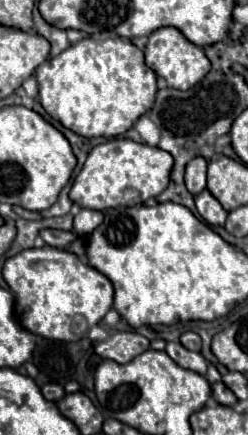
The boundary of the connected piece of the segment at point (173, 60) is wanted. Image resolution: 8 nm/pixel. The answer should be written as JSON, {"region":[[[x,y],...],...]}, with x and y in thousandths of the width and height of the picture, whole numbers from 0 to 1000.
{"region":[[[641,64],[601,83],[601,97],[585,106],[585,143],[609,161],[625,161],[633,175],[657,175],[673,193],[714,207],[754,207],[786,198],[851,161],[851,147],[819,115],[770,101],[714,64]]]}

